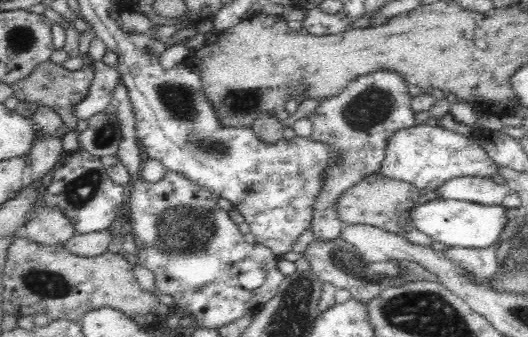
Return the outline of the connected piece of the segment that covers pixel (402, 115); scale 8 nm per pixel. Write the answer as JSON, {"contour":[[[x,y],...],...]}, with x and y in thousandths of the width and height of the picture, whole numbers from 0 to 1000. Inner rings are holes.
{"contour":[[[716,208],[716,214],[669,231],[640,285],[606,300],[602,318],[583,341],[593,368],[587,412],[614,418],[614,424],[633,436],[633,475],[617,499],[621,516],[610,534],[610,564],[606,564],[595,605],[589,682],[597,694],[597,712],[621,718],[621,712],[633,712],[648,688],[652,662],[640,650],[640,626],[636,623],[644,576],[682,531],[714,510],[723,475],[727,475],[727,457],[731,457],[731,409],[735,404],[742,404],[746,392],[754,392],[761,380],[786,371],[786,332],[780,326],[778,303],[773,249],[752,214]]]}

